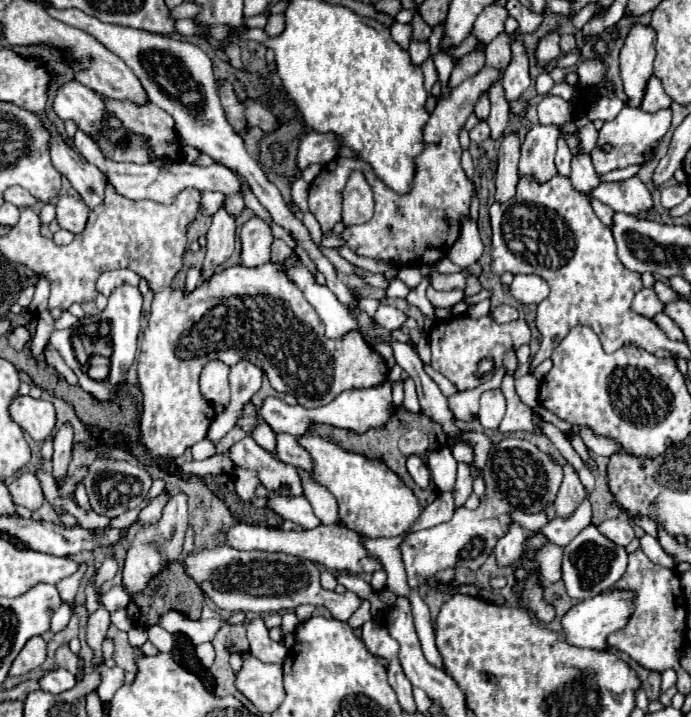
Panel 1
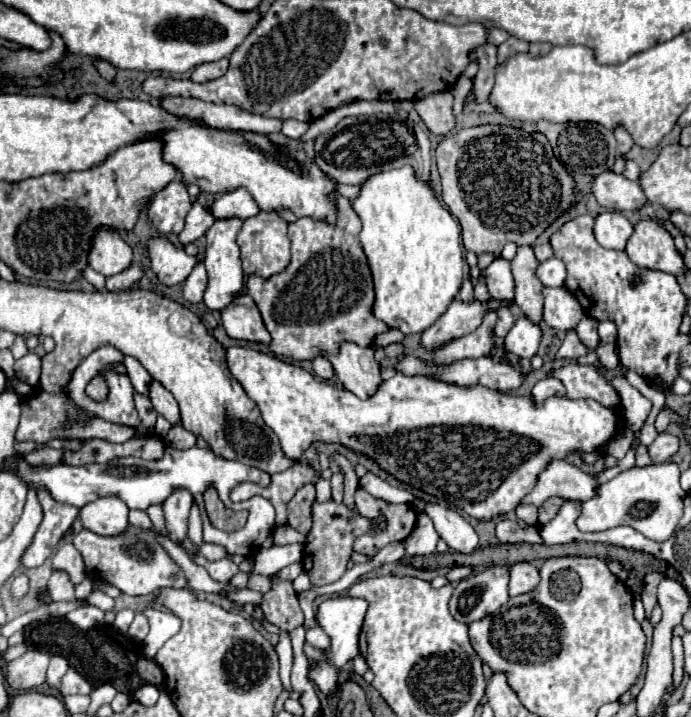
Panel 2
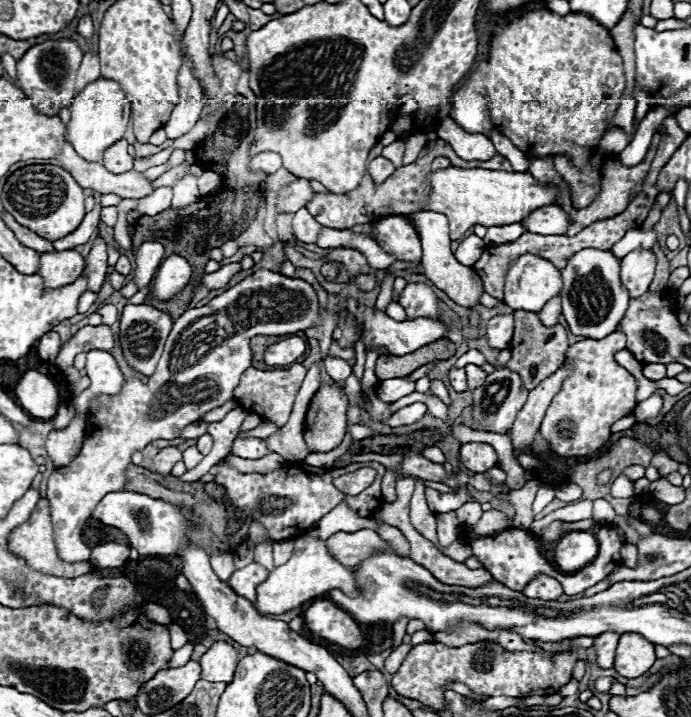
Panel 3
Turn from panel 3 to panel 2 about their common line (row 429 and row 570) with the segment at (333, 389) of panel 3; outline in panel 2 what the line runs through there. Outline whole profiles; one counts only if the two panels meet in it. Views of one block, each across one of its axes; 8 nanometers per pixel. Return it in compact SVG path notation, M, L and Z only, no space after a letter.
M332 498L326 502L312 502L312 520L314 526L304 542L302 564L314 586L324 586L328 582L336 582L338 578L342 578L346 572L346 564L354 552L352 550L354 540L366 532L382 532L386 524L384 516L378 518L360 516L360 512L350 510L344 502L336 504Z

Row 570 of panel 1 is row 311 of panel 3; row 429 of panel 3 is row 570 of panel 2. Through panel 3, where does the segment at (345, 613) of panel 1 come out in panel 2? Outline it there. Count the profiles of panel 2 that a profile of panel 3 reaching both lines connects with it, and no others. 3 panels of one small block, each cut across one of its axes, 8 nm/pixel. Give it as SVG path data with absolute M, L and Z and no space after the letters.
M132 524L122 534L116 534L116 536L100 536L90 530L82 530L80 534L74 536L74 546L80 550L84 558L86 574L92 580L102 580L102 582L108 582L120 588L122 594L146 596L162 588L186 588L188 586L184 570L164 550L154 530L136 528Z

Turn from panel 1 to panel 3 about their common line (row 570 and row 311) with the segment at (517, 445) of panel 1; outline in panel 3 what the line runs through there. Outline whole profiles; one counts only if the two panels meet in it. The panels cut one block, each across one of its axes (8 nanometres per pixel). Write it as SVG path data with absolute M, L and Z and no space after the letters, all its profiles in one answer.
M408 284L404 288L404 292L400 294L400 300L398 300L408 318L440 318L440 306L438 306L438 298L436 294L432 292L432 288L424 286L424 284Z

